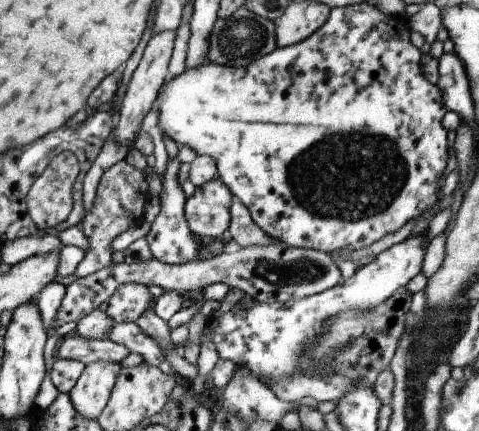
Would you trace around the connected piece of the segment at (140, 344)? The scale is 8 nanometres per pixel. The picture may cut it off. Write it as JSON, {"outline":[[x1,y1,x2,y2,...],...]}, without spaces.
{"outline":[[137,323,114,324,112,330,108,332,108,339,126,346,130,353,134,352,134,354,142,356,144,363,150,366,158,367,166,359,166,354,160,348,160,344,154,338,150,338,148,334,144,334]]}

